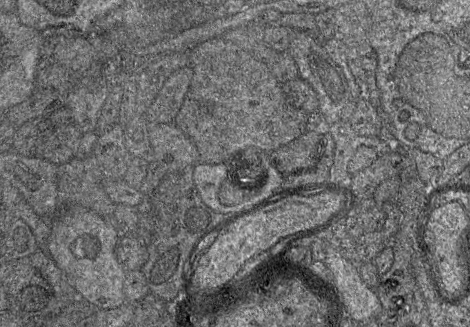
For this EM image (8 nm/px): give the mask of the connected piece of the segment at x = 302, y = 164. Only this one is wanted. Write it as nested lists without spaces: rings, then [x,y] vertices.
[[[326,128],[306,131],[288,144],[270,152],[270,160],[283,176],[315,167],[323,150]]]

